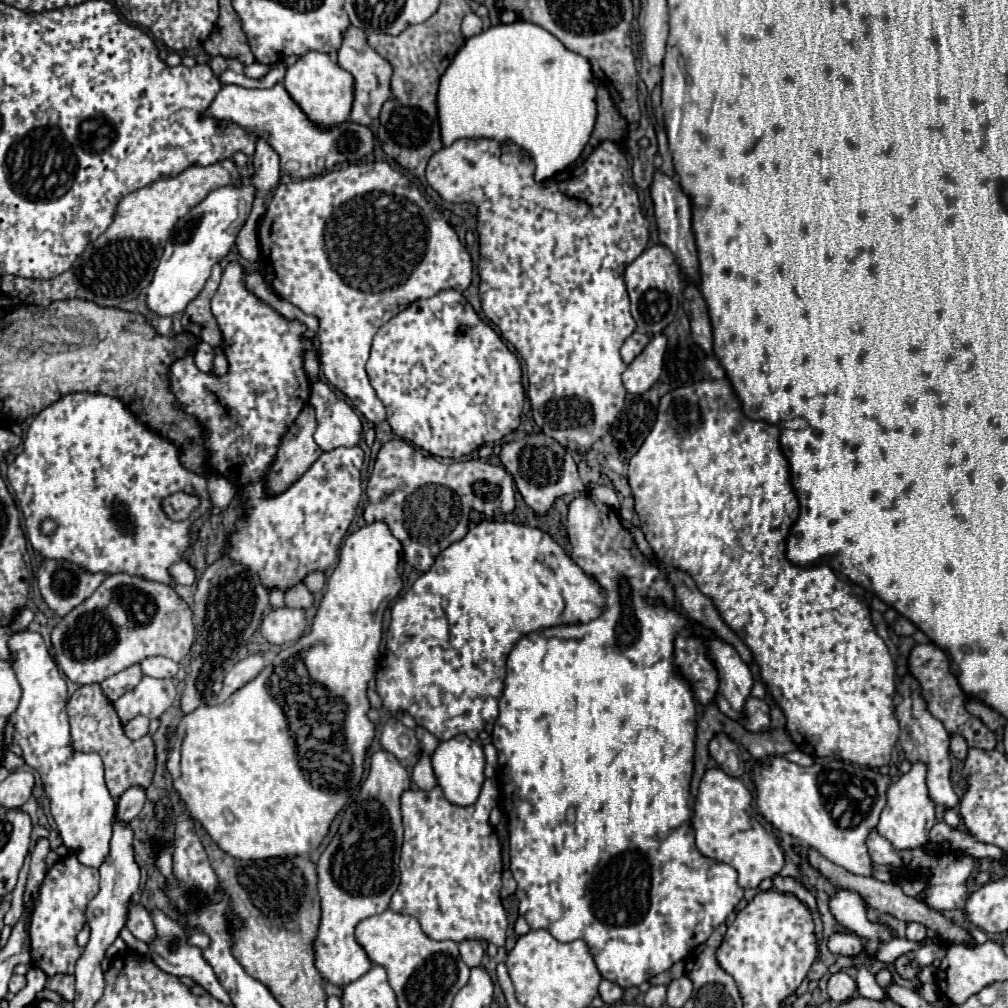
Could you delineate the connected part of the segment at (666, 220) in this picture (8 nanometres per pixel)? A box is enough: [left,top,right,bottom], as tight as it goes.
[651,172,681,252]

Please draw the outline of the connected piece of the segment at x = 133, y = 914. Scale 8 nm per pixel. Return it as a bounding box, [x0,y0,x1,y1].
[125,902,155,942]

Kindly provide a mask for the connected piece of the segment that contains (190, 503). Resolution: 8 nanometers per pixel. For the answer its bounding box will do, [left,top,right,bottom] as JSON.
[163,492,199,520]

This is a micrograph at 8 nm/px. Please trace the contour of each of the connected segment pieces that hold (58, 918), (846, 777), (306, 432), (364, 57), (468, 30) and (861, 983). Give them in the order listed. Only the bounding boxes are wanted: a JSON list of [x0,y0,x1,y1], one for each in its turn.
[[29,856,99,976],[753,756,889,874],[265,404,321,496],[337,26,393,126],[461,16,481,38],[855,952,887,1002]]

